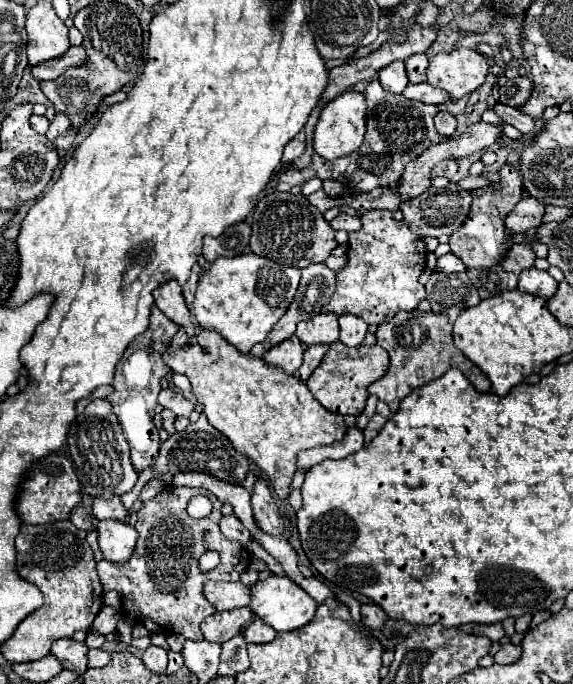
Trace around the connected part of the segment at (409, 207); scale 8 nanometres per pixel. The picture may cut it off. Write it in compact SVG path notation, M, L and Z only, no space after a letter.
M450 182L446 188L428 188L424 194L420 194L418 198L414 198L410 204L402 204L400 210L404 214L404 222L410 226L410 230L414 234L418 234L420 238L424 236L442 236L442 234L452 234L454 230L458 230L462 226L462 222L466 220L468 212L470 212L470 204L472 204L472 194L470 190L460 188L458 182Z

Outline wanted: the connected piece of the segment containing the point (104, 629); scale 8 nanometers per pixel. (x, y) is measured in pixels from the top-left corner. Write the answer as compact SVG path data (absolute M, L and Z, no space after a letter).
M104 606L104 608L98 612L92 628L98 630L100 634L104 634L104 636L106 636L106 634L112 634L114 628L116 628L116 610L114 610L112 606Z

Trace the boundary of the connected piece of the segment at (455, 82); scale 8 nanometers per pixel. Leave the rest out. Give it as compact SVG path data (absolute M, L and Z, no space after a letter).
M458 48L458 50L452 50L452 52L436 54L432 58L432 62L428 66L428 84L446 90L448 92L446 104L450 104L450 102L456 102L456 100L464 98L466 94L470 94L478 86L482 86L486 74L488 74L488 62L484 60L482 54L478 54L472 48Z

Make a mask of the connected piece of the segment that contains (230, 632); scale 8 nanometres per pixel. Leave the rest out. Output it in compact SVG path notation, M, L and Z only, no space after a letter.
M240 608L240 610L226 610L226 612L216 612L208 616L202 622L202 634L204 640L222 644L234 636L240 634L242 626L252 618L250 608Z

